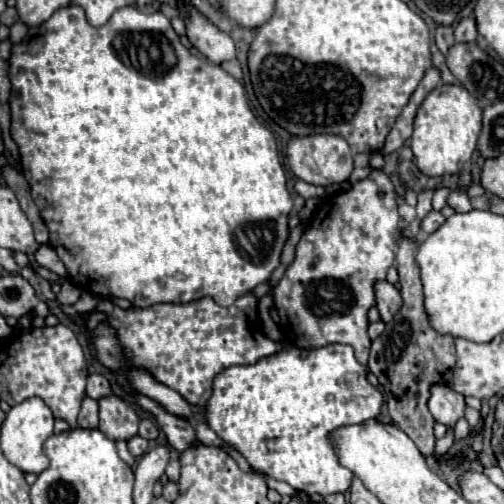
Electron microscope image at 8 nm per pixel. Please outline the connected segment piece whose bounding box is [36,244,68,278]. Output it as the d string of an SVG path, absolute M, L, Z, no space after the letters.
M42 244L42 246L40 246L40 250L36 252L36 262L38 262L40 266L48 268L50 272L54 272L54 274L62 276L62 278L66 278L66 276L68 276L64 262L62 262L62 260L56 256L56 252L54 252L50 246L46 246L46 244Z

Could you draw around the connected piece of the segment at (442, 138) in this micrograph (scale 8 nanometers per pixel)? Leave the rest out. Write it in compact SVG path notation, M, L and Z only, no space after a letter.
M456 84L436 86L420 104L414 120L414 134L410 138L410 148L414 152L416 166L426 176L456 174L458 162L472 160L480 130L482 130L482 108L464 86Z

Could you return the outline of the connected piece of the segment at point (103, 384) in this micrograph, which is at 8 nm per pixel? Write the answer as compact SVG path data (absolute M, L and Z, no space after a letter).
M90 374L88 376L88 386L86 386L86 394L92 396L94 400L100 400L100 396L108 396L110 390L110 382L106 380L106 376L102 374Z

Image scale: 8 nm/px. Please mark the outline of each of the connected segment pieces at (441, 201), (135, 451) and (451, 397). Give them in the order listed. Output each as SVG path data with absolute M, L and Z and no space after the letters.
M449 188L438 189L433 196L432 206L433 210L440 211L445 205L447 205L447 198L451 192Z
M132 436L132 438L128 440L128 450L130 450L132 456L140 458L140 456L148 450L148 440L144 440L142 436Z
M434 384L430 388L430 398L428 398L428 408L430 414L436 418L436 422L442 422L446 426L454 426L456 420L464 414L464 396L452 390L450 386L444 384Z

